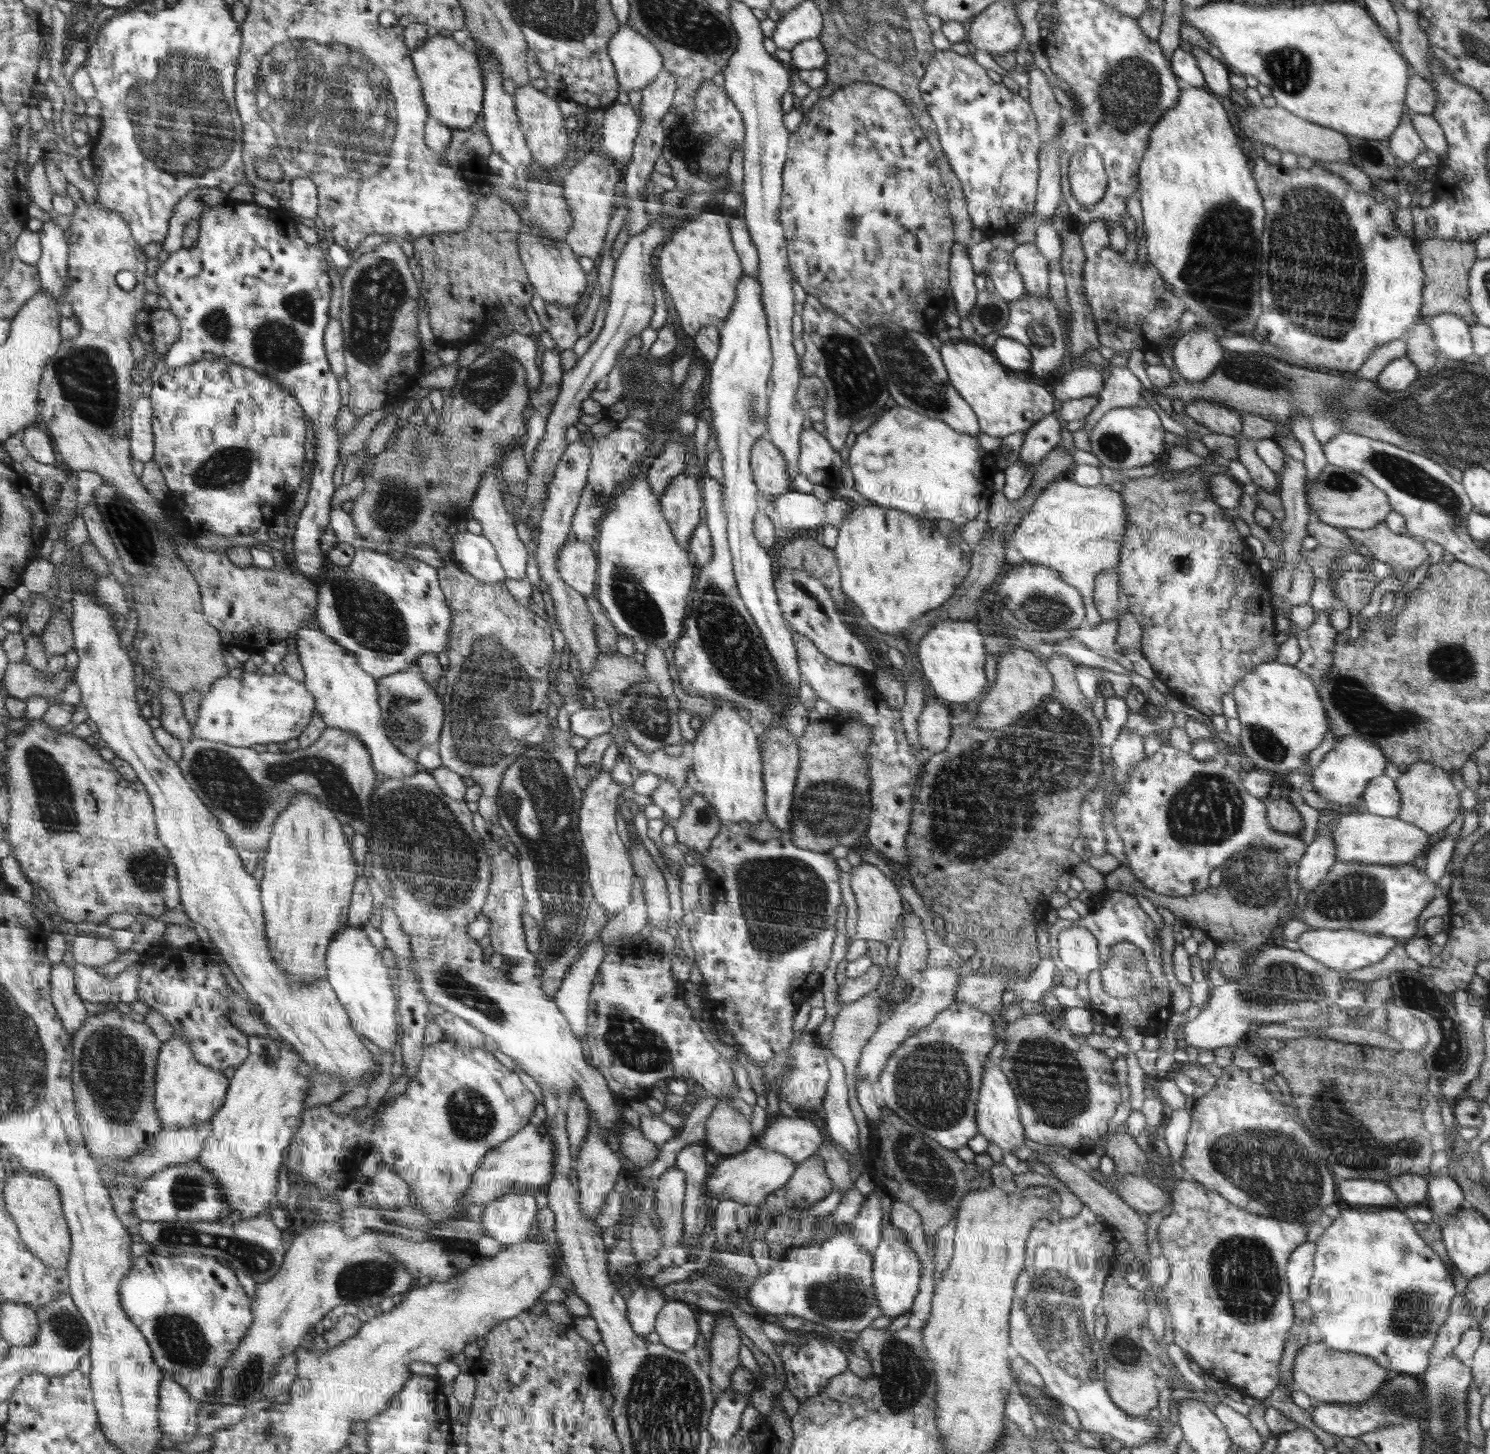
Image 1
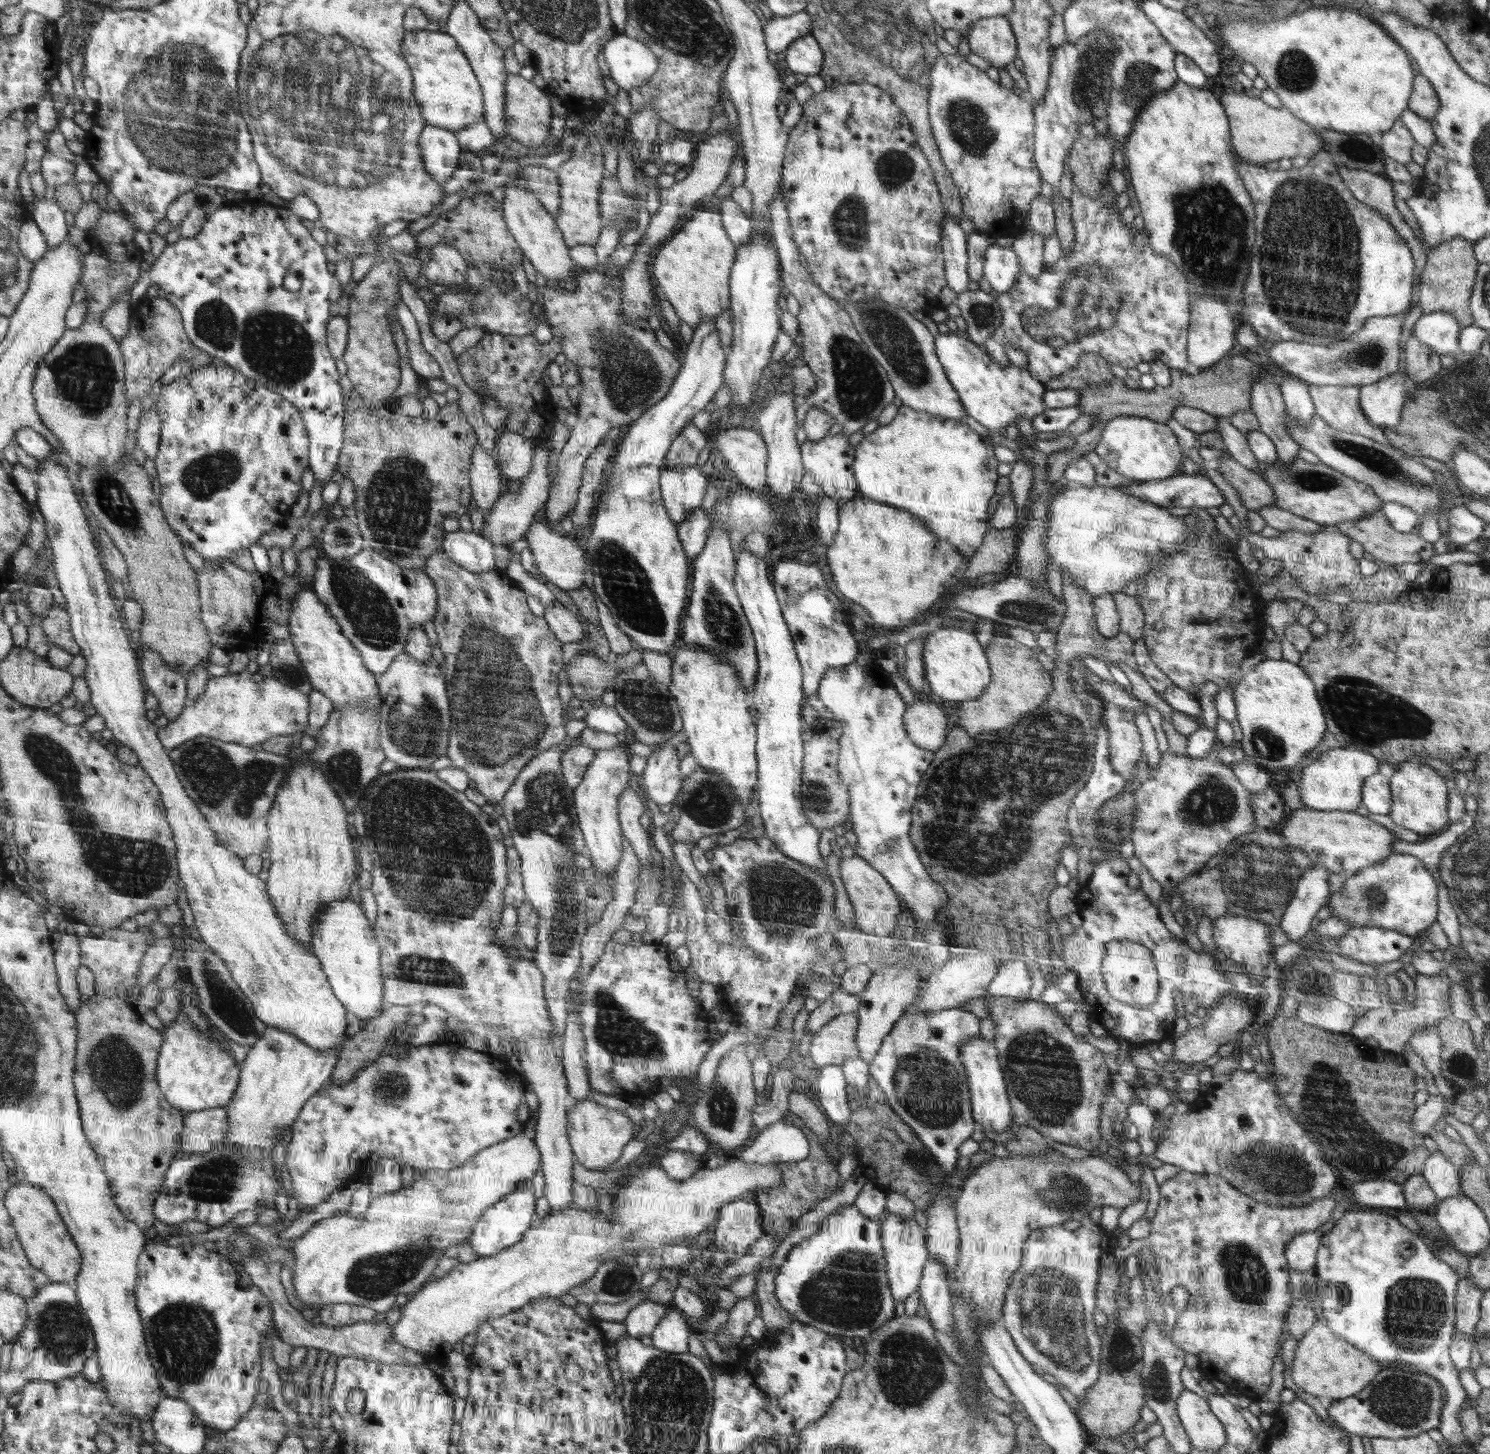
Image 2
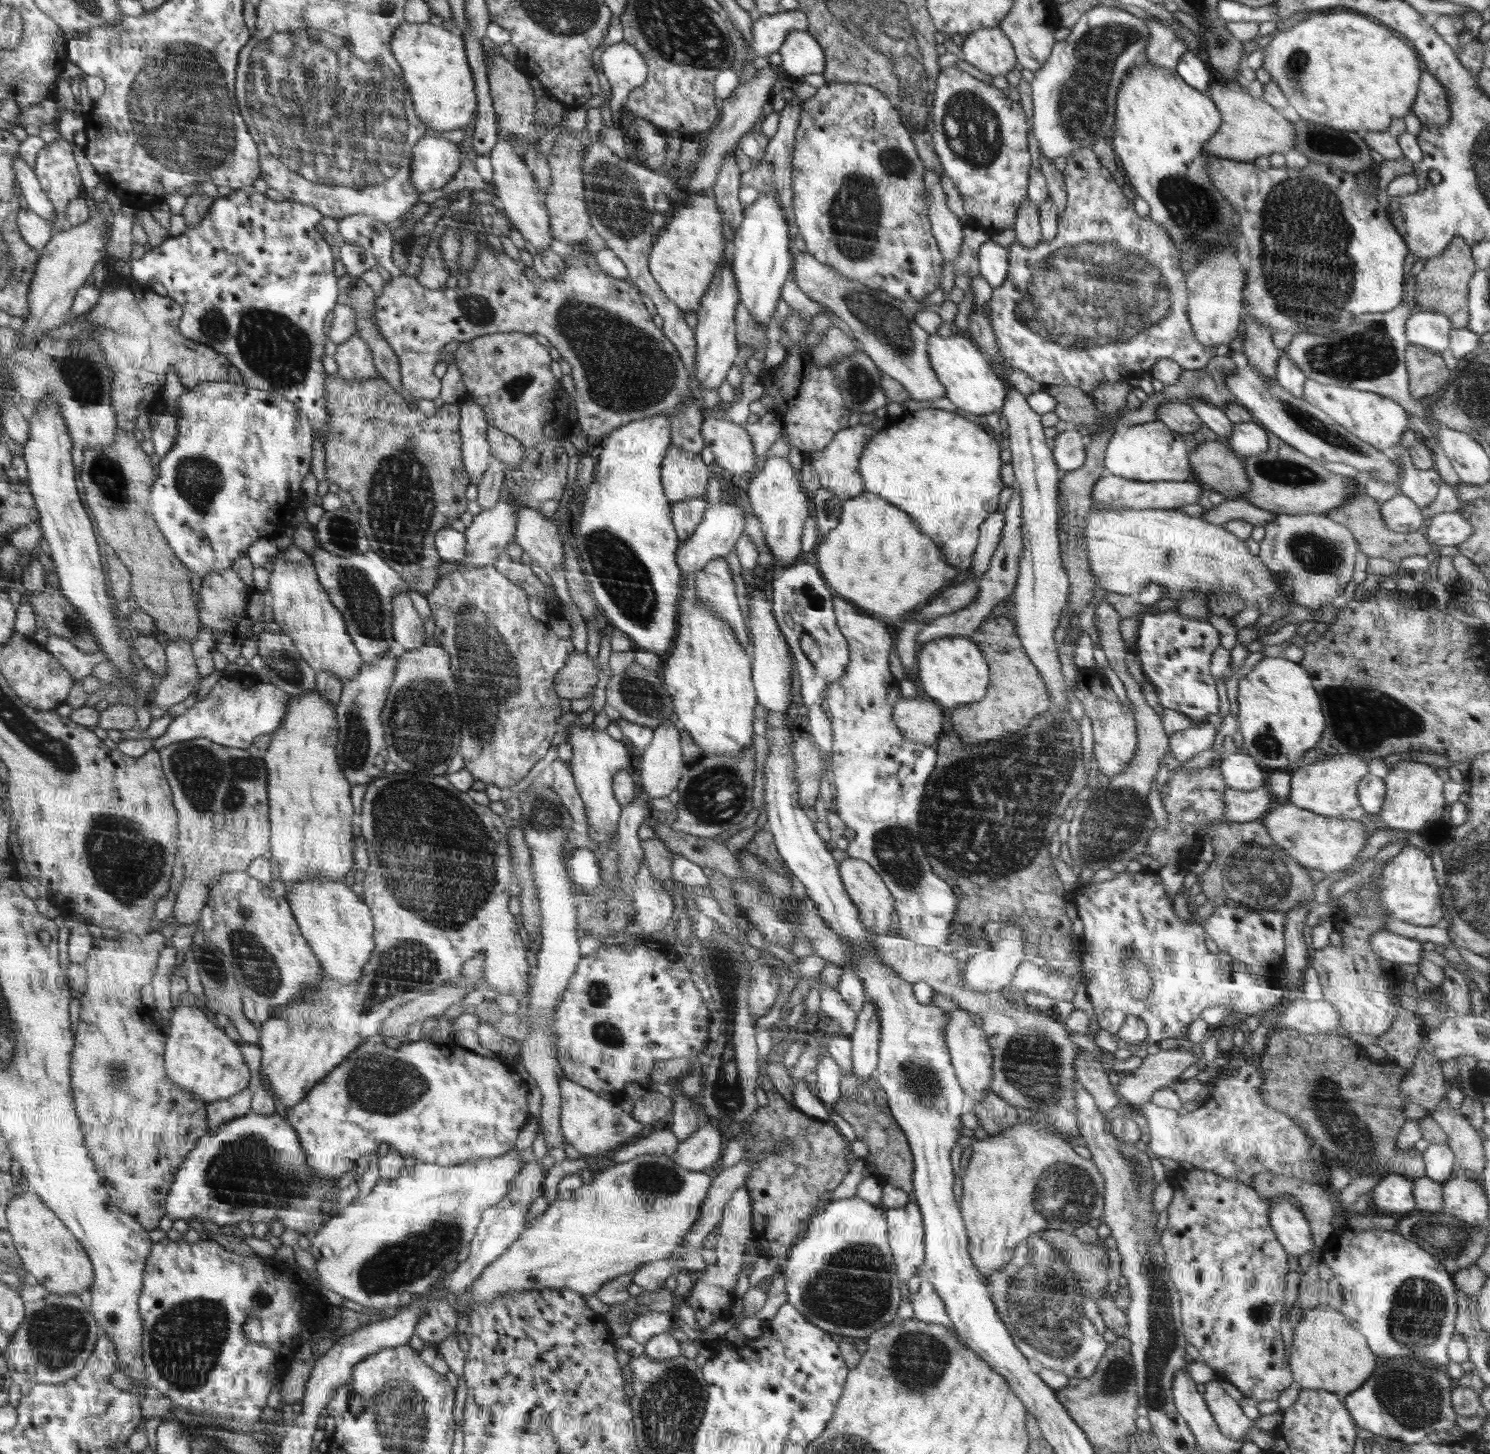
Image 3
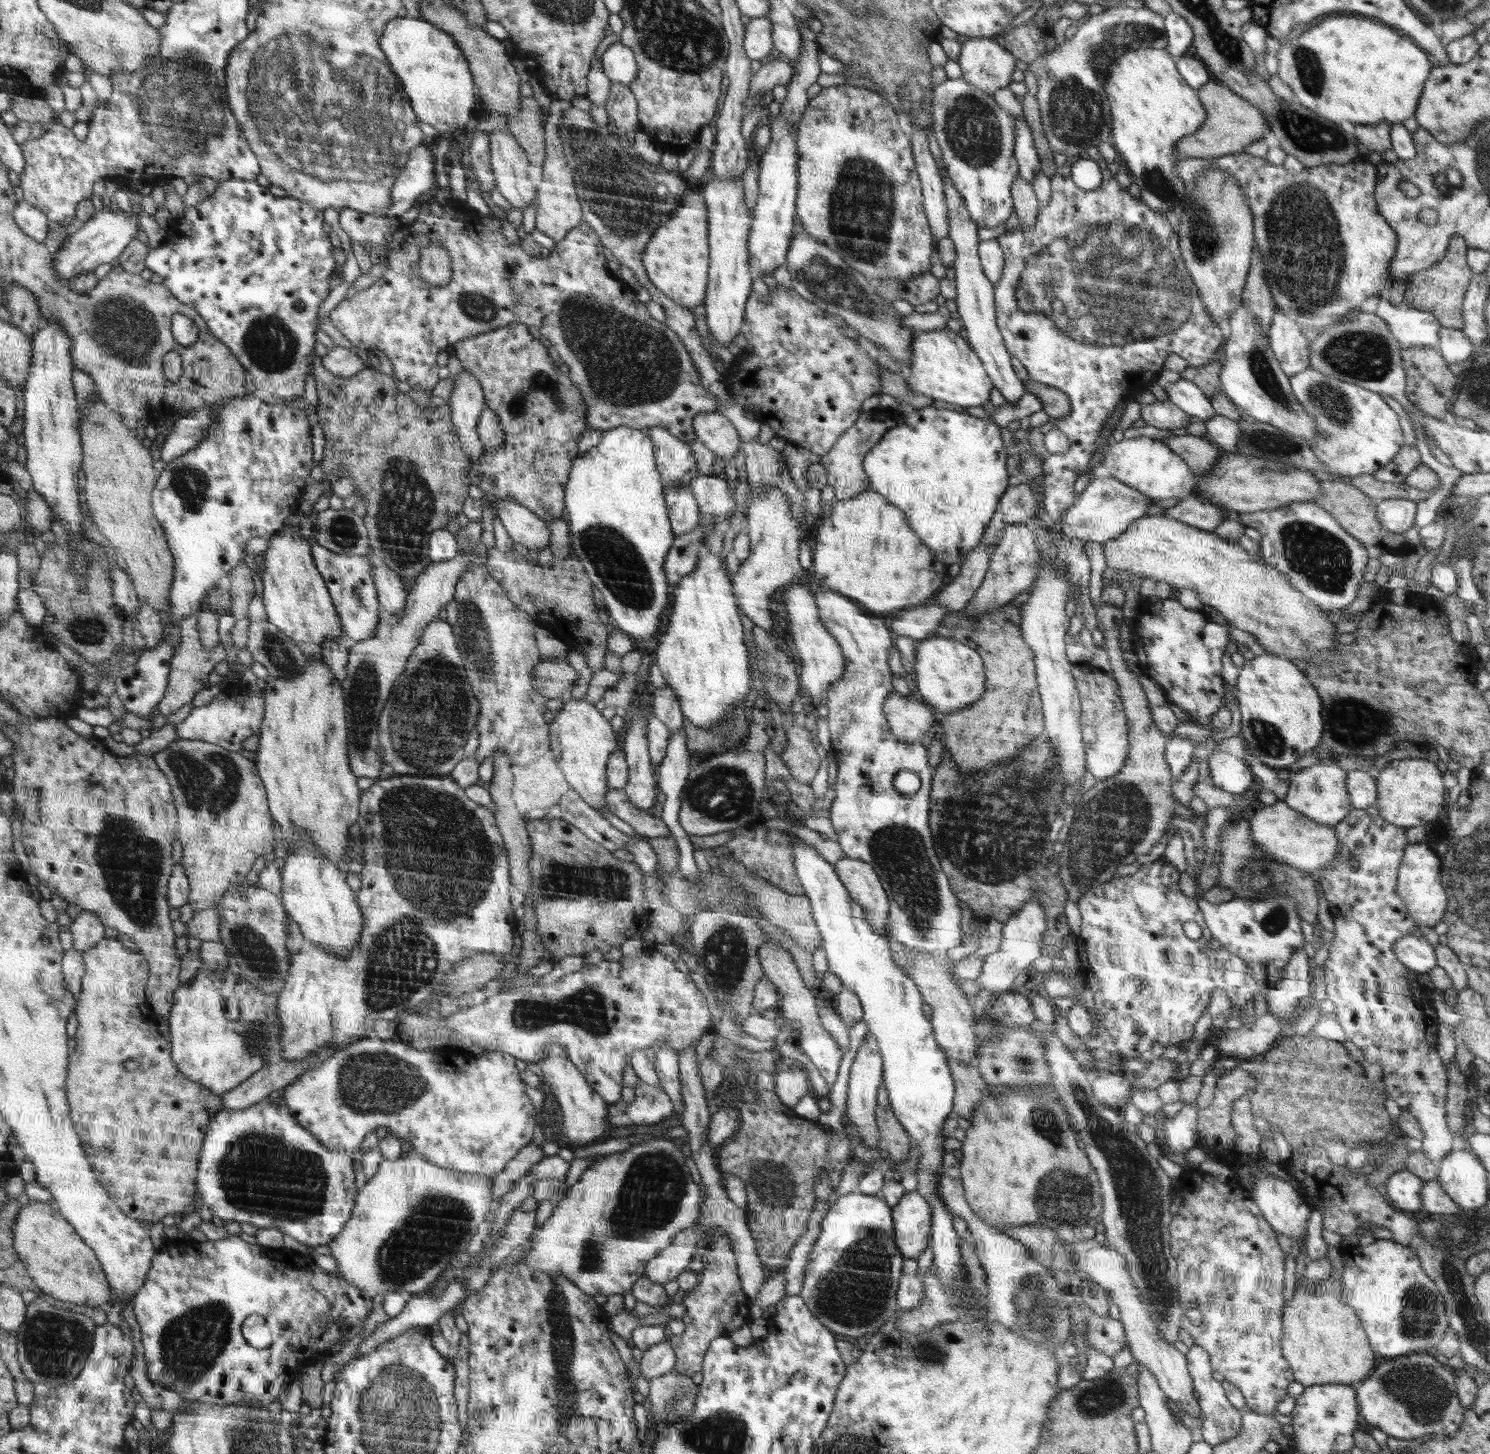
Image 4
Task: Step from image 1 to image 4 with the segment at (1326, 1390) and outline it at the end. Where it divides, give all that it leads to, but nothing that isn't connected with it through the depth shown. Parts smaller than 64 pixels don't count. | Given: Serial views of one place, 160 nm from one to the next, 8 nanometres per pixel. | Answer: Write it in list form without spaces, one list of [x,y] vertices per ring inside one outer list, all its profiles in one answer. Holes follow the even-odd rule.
[[[1306,1278],[1295,1280],[1295,1292],[1285,1304],[1280,1346],[1289,1362],[1294,1381],[1304,1387],[1318,1384],[1357,1385],[1374,1370],[1374,1352],[1355,1310],[1341,1301],[1341,1286],[1331,1279],[1312,1284]]]

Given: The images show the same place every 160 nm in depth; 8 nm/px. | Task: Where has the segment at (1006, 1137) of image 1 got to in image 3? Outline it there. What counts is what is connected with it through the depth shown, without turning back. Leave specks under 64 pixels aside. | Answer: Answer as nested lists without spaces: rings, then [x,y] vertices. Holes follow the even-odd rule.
[[[964,1009],[950,1011],[949,1020],[949,1025],[946,1026],[946,1043],[952,1055],[956,1077],[960,1080],[966,1094],[970,1095],[972,1102],[976,1104],[990,1091],[989,1086],[993,1080],[993,1049],[990,1048],[985,1032],[974,1026],[969,1011]]]

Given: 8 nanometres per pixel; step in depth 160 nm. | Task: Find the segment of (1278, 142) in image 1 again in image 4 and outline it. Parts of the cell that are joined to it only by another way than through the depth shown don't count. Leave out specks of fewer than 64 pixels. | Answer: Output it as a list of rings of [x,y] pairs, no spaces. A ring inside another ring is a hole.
[[[1208,82],[1197,89],[1197,95],[1206,111],[1206,120],[1192,134],[1178,140],[1175,150],[1183,158],[1216,158],[1230,153],[1242,153],[1245,146],[1263,138],[1267,122],[1259,108],[1240,98],[1226,86]]]

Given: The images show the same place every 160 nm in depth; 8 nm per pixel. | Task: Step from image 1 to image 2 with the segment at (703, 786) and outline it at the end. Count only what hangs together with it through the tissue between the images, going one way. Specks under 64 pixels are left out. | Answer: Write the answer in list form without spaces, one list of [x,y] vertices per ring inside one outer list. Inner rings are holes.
[[[681,644],[672,653],[671,681],[668,691],[677,702],[683,721],[683,731],[686,734],[688,746],[696,758],[700,768],[712,774],[721,776],[733,788],[739,801],[748,806],[751,802],[752,790],[756,786],[756,755],[757,748],[756,731],[757,726],[752,722],[752,716],[748,714],[746,704],[746,692],[740,686],[737,670],[708,649],[702,647],[691,647]]]

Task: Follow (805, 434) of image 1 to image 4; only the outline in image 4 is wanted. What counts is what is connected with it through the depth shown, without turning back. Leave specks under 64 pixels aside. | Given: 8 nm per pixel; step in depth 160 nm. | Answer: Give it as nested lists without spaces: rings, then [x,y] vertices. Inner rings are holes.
[[[880,407],[872,411],[866,411],[858,418],[858,421],[842,434],[836,445],[829,453],[821,457],[820,464],[826,468],[827,484],[836,490],[835,496],[838,501],[845,501],[859,494],[871,491],[870,480],[868,480],[864,468],[863,460],[866,454],[886,435],[888,430],[892,430],[906,422],[906,418],[894,410],[886,410]]]

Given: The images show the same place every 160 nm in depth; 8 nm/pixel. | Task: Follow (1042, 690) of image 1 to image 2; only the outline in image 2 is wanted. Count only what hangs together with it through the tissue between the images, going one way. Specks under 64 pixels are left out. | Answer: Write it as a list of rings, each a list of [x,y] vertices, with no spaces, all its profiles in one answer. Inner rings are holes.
[[[1003,631],[996,632],[986,648],[990,654],[990,666],[994,666],[994,682],[990,681],[990,690],[973,701],[960,701],[957,717],[964,730],[970,734],[984,734],[1016,724],[1026,713],[1038,708],[1052,693],[1053,678],[1051,672],[1044,669],[1037,659],[1037,651],[1012,639]]]

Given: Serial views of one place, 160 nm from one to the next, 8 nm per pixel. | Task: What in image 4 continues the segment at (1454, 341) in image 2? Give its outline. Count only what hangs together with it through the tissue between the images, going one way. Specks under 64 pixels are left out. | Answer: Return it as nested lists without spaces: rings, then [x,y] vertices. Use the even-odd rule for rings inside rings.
[[[1385,296],[1379,299],[1374,312],[1386,321],[1402,350],[1415,346],[1437,346],[1442,326],[1431,312],[1418,310],[1403,301],[1396,306]]]

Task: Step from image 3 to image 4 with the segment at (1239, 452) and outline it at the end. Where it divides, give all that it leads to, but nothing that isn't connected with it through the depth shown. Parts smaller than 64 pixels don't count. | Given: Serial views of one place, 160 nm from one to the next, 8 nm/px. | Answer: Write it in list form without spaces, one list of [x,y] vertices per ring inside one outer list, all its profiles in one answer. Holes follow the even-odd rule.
[[[1216,413],[1216,416],[1212,416],[1205,424],[1208,429],[1206,438],[1212,444],[1223,452],[1232,454],[1236,452],[1236,446],[1242,440],[1242,429],[1238,427],[1238,423]]]

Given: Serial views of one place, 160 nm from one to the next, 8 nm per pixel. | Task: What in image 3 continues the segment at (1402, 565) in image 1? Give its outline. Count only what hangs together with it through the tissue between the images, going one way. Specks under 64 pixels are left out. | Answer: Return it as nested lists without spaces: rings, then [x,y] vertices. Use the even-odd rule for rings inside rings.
[[[1365,492],[1356,493],[1348,497],[1338,507],[1328,511],[1326,515],[1350,529],[1354,541],[1358,544],[1359,551],[1365,554],[1368,559],[1384,558],[1388,561],[1399,563],[1408,557],[1425,556],[1433,549],[1433,545],[1430,544],[1425,536],[1424,529],[1404,535],[1387,528],[1381,517],[1380,504]]]

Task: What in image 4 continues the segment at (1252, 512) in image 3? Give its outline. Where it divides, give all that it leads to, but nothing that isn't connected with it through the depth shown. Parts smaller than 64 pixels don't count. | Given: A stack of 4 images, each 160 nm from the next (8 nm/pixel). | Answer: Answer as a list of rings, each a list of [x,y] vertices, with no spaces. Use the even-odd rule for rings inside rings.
[[[1190,496],[1166,509],[1162,515],[1200,530],[1213,531],[1224,519],[1229,517],[1230,513],[1232,514],[1233,511],[1227,510],[1223,506]]]

